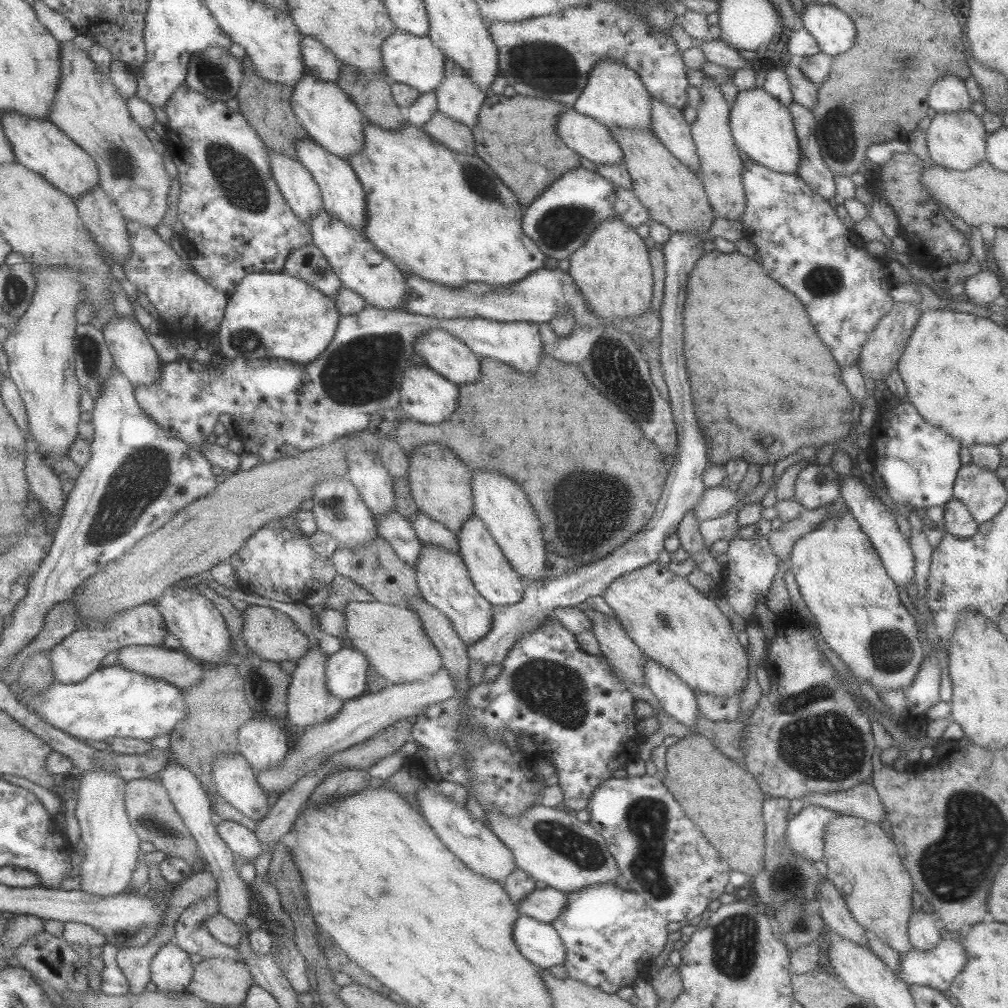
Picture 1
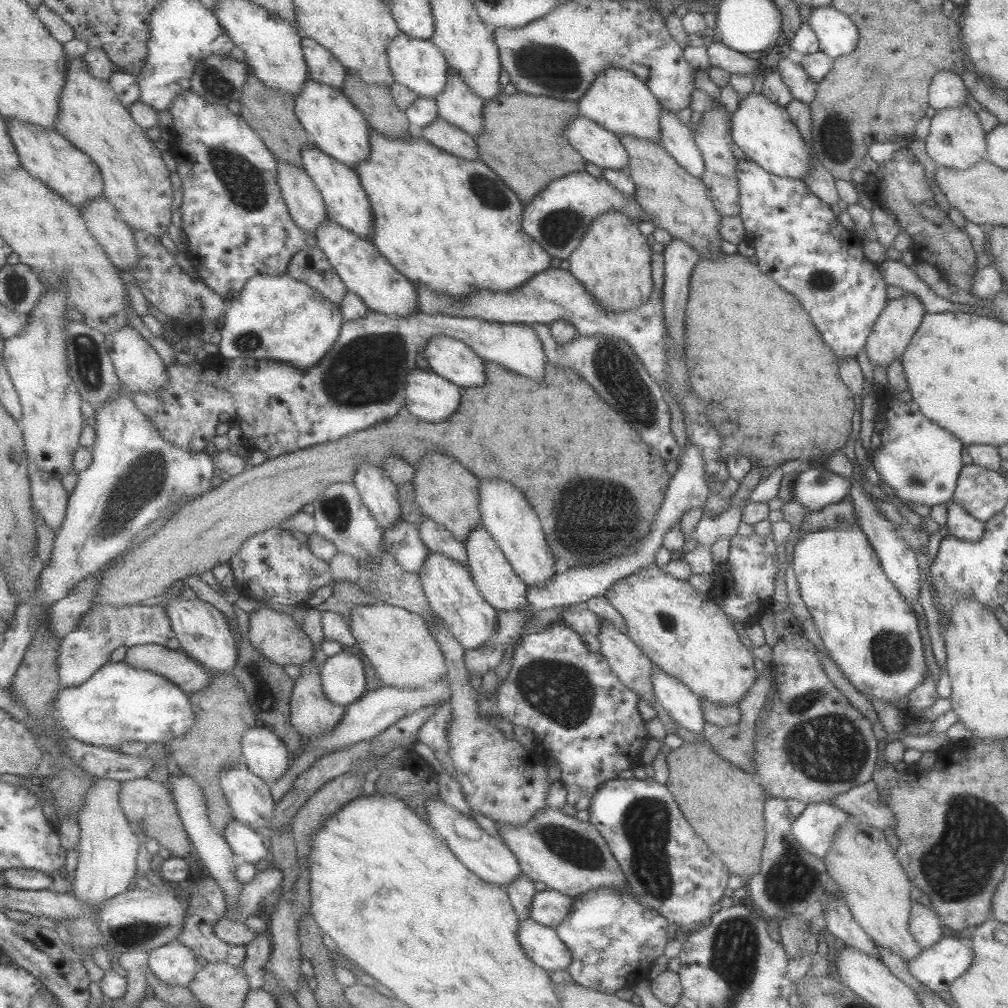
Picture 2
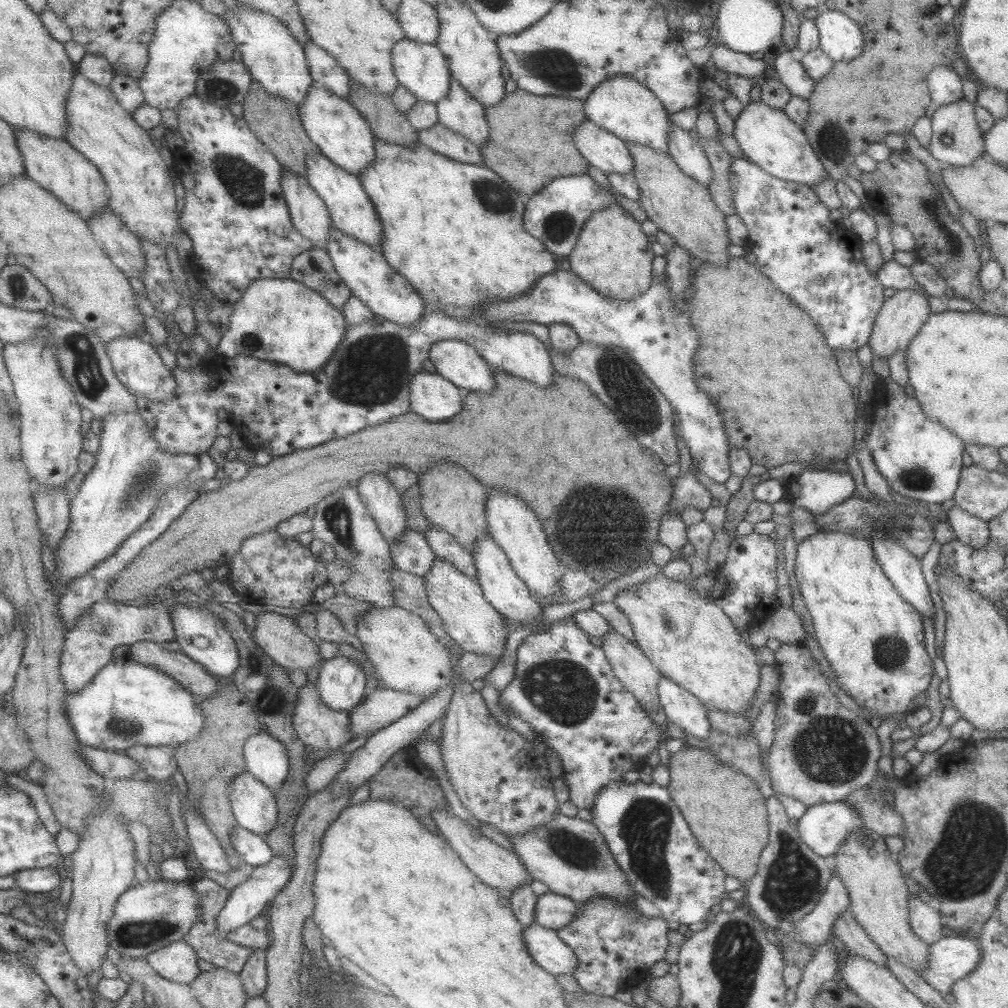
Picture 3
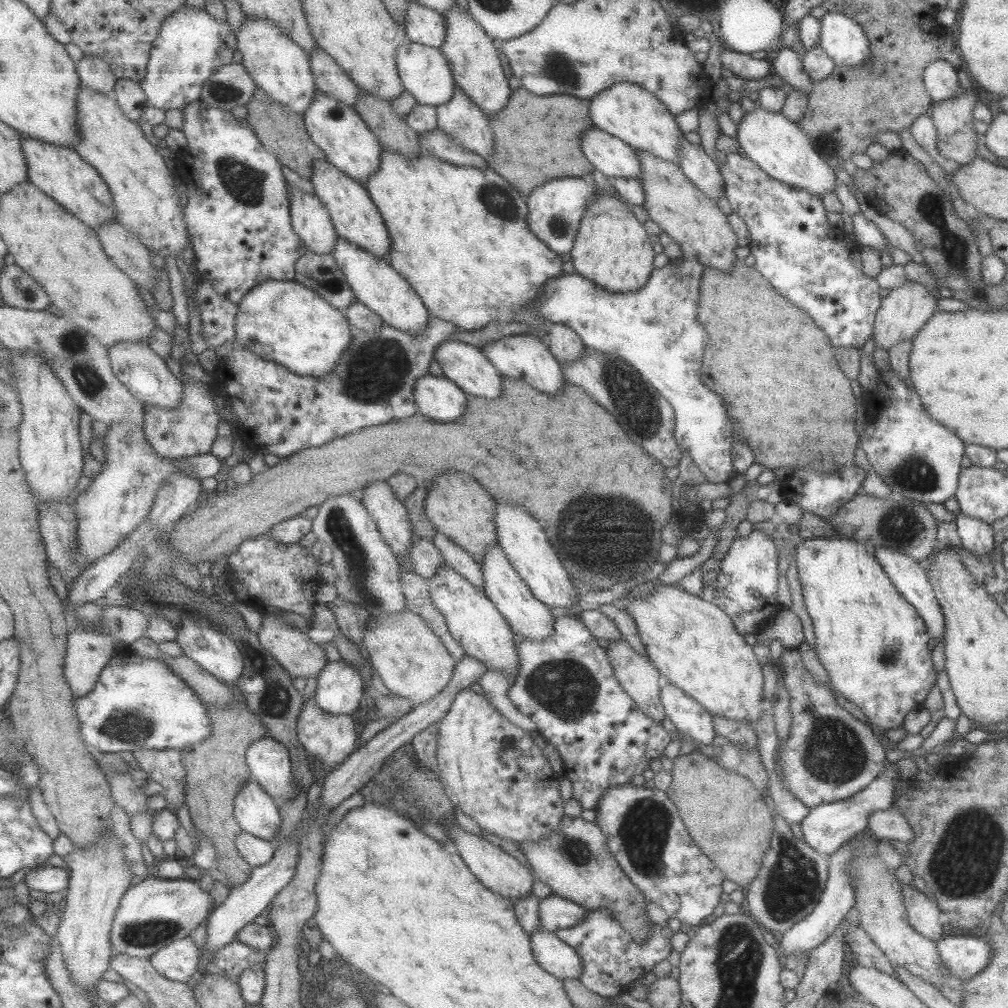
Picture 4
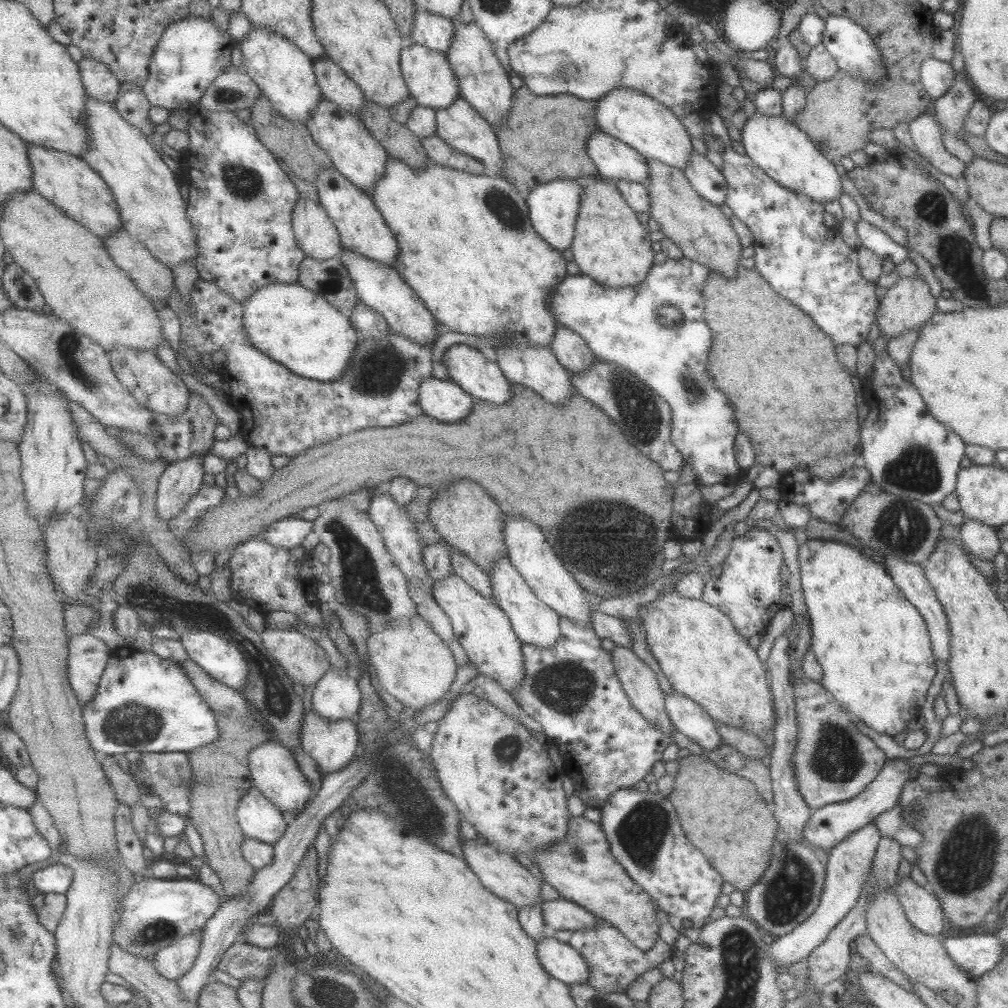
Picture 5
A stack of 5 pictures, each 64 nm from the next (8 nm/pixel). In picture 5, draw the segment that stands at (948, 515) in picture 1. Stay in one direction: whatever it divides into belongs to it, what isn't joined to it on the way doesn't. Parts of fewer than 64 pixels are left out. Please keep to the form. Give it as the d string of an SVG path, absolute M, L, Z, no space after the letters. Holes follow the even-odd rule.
M964 517L959 527L962 548L983 560L993 560L1000 552L997 529L982 522Z

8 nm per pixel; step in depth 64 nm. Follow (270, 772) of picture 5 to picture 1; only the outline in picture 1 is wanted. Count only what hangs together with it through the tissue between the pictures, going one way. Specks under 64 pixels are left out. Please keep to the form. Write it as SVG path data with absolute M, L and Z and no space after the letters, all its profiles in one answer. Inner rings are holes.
M256 716L239 734L240 753L256 772L278 767L292 749L279 720Z

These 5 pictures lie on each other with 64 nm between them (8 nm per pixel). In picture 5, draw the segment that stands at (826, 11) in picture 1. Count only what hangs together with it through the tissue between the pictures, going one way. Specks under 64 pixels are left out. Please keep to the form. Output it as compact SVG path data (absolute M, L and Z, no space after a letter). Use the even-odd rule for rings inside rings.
M829 14L824 19L824 29L820 42L827 52L834 58L837 68L847 74L865 79L868 83L876 85L884 73L884 66L880 60L880 52L875 46L868 32L863 30L854 20L844 16Z

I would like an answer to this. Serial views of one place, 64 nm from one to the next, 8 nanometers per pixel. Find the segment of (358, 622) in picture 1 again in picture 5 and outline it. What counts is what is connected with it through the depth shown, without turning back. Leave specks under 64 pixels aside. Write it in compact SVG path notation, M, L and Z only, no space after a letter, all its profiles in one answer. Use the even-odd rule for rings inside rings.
M420 615L411 616L411 620L405 620L403 625L389 624L383 632L372 634L368 643L370 661L383 690L404 707L420 711L436 703L447 694L458 677L460 666L454 652Z

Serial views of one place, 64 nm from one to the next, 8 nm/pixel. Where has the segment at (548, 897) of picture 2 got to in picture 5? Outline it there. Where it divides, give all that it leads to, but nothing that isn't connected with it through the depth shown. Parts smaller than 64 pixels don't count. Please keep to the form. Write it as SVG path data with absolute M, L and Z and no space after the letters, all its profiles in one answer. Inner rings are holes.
M561 896L552 901L545 901L542 913L552 932L588 929L595 924L595 921L598 921L591 911Z

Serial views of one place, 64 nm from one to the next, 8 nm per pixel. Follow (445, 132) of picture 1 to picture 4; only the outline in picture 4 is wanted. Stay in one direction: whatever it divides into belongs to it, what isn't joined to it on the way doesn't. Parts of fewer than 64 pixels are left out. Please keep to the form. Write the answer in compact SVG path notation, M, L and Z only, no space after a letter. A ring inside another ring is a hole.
M433 130L420 134L422 148L431 155L441 157L455 166L473 166L479 170L489 170L488 160L473 150L463 148L455 138L445 134L443 130Z

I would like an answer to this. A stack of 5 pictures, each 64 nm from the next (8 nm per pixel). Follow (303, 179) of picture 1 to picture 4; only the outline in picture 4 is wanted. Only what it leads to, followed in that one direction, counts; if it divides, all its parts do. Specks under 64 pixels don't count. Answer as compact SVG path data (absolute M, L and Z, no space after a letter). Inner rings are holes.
M290 187L292 225L309 252L333 254L339 234L327 205L314 193Z

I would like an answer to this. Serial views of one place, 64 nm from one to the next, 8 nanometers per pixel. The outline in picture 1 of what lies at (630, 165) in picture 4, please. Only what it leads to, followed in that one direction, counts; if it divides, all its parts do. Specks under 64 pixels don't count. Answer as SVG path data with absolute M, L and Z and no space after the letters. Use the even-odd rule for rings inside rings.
M574 106L559 118L557 131L567 146L595 165L619 164L622 160L622 148L615 143L608 128L593 118L579 114Z

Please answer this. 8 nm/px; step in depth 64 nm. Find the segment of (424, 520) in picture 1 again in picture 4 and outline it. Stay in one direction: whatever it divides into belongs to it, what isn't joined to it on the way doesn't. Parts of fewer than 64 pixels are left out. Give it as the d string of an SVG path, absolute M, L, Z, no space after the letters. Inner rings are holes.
M437 533L434 536L434 545L441 551L445 562L453 567L459 574L469 579L473 586L477 586L485 592L485 577L482 563L474 558L470 552L459 546L450 536Z

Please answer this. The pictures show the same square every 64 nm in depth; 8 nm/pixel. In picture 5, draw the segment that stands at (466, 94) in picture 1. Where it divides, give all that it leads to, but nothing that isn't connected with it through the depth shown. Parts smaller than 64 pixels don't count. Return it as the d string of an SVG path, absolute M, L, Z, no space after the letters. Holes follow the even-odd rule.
M463 96L457 99L453 106L442 108L437 112L439 138L443 138L449 146L453 146L455 150L461 153L471 155L473 158L482 160L487 168L488 174L497 174L501 178L506 178L505 175L505 158L501 151L501 143L495 133L493 125L491 125L475 107L471 106L467 99Z

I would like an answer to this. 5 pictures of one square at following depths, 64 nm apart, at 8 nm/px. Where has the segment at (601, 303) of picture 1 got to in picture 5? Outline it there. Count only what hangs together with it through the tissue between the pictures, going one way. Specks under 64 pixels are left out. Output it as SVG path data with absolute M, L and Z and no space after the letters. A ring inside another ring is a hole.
M591 176L583 178L580 213L571 249L579 274L611 288L637 286L652 267L650 231L637 221L636 212L625 201L614 182Z

